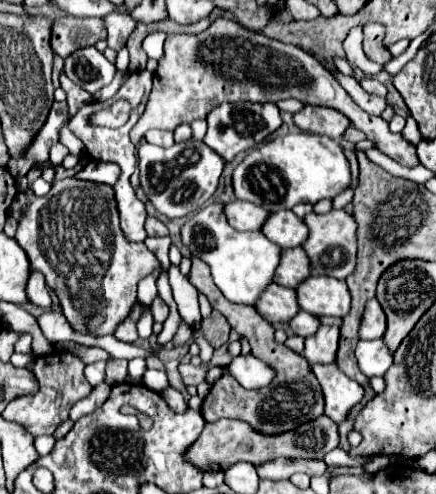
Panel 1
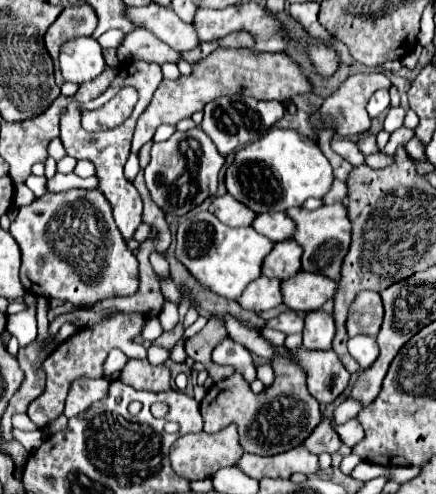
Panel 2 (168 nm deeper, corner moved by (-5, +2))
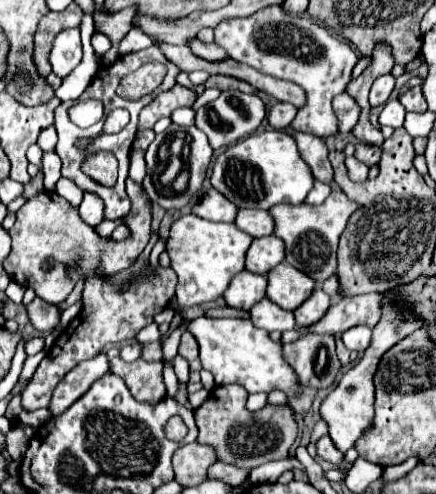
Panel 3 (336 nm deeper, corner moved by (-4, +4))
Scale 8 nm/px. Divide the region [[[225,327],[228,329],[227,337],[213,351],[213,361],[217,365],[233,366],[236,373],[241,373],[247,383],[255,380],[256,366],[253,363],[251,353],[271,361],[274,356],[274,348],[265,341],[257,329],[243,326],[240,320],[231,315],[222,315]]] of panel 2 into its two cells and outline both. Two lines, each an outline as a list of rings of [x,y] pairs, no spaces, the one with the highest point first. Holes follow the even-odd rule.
[[[222,315],[222,320],[225,322],[225,327],[228,329],[229,337],[235,342],[239,342],[250,350],[250,353],[263,358],[263,360],[271,361],[274,356],[274,348],[265,341],[258,333],[257,329],[243,326],[240,320],[231,315]]]
[[[227,337],[219,345],[215,346],[213,351],[213,361],[217,365],[233,366],[236,373],[241,373],[247,383],[255,380],[256,366],[253,363],[250,350],[245,346],[235,342],[231,337]]]

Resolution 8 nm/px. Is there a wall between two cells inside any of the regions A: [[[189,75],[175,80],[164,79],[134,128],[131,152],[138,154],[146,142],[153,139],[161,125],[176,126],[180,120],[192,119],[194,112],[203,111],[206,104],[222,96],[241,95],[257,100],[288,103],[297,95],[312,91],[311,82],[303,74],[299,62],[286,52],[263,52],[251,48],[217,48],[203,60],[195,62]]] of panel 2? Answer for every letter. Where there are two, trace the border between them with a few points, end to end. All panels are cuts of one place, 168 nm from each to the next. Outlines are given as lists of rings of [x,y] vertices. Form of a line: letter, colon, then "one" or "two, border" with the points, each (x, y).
A: one

